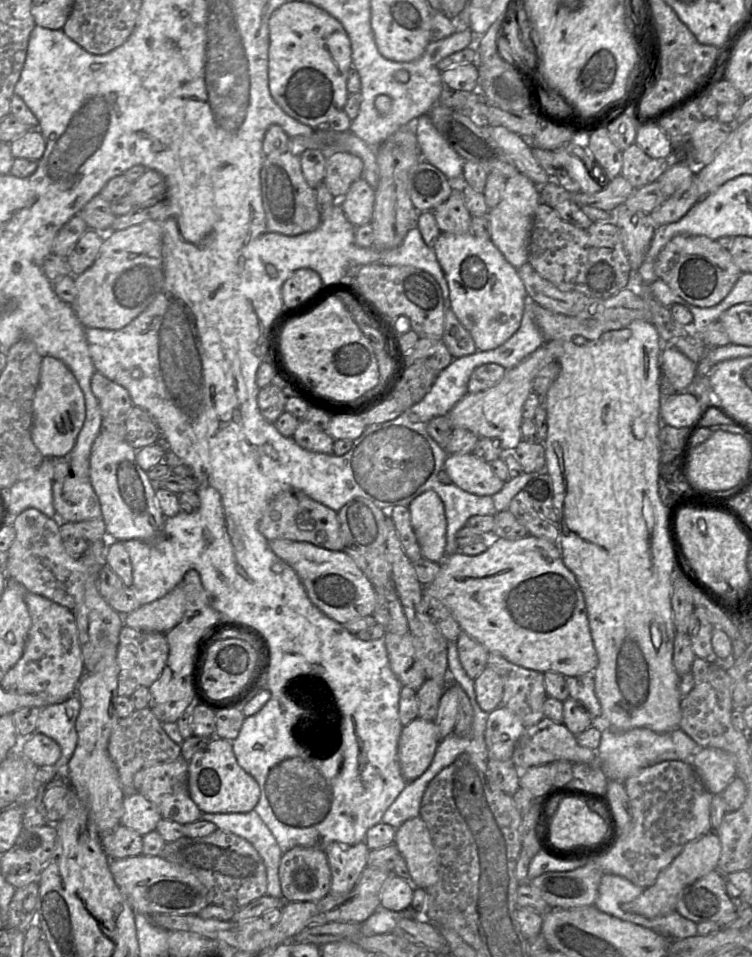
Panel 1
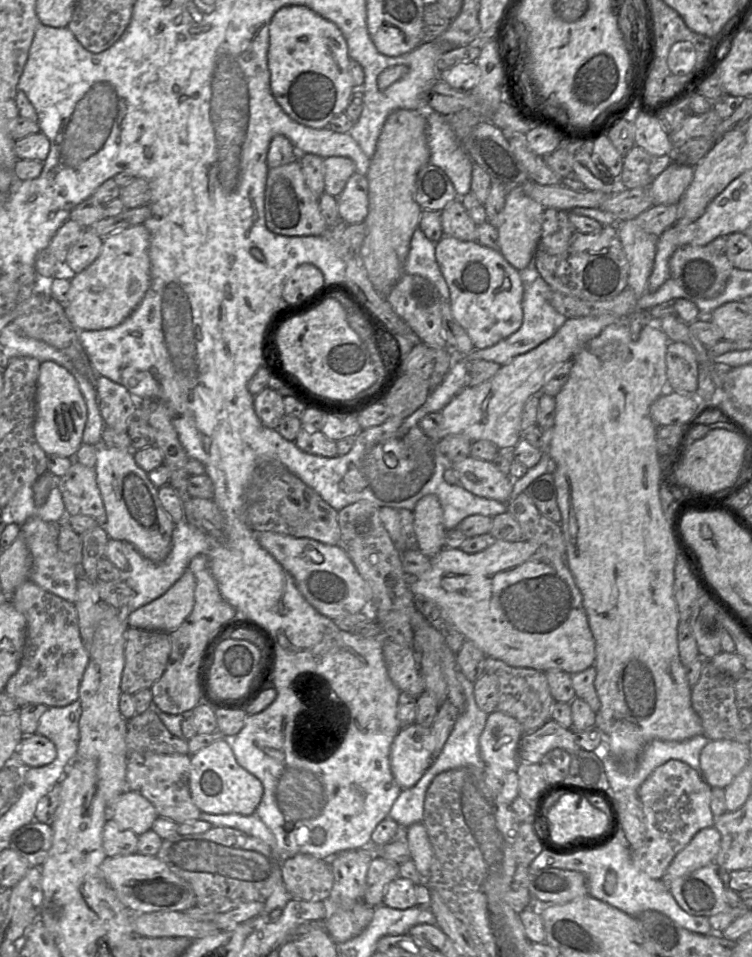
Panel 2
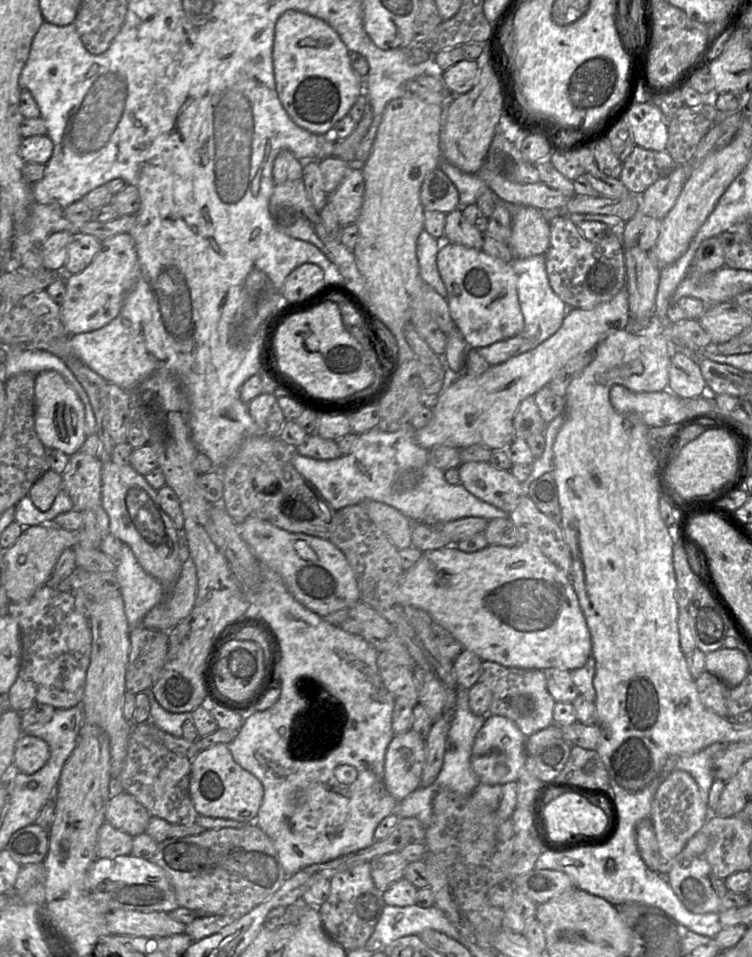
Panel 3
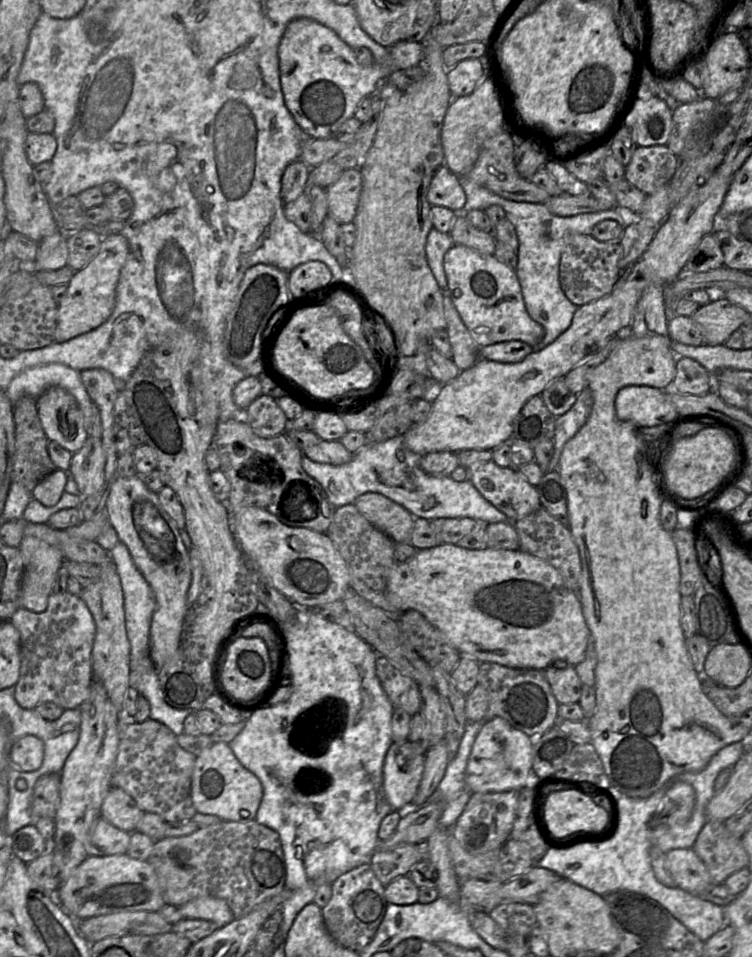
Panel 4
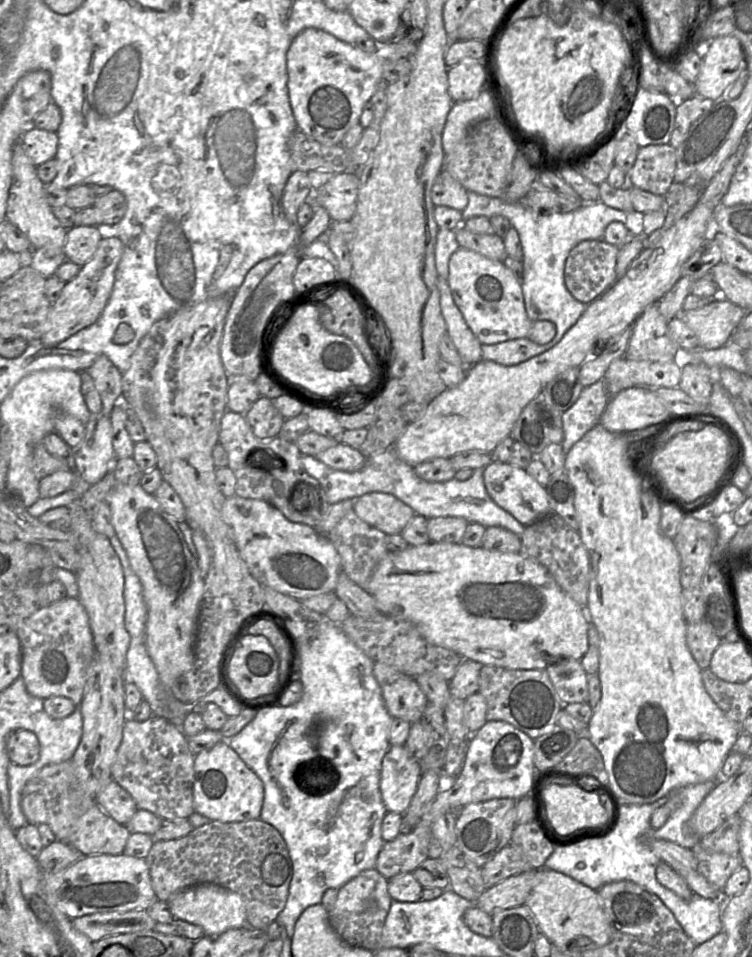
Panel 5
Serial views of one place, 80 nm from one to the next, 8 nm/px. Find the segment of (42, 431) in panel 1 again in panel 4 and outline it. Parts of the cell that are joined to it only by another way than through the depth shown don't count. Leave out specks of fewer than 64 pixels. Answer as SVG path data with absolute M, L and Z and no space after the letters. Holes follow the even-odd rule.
M52 386L36 400L39 420L47 439L57 442L71 453L80 450L88 437L88 430L84 425L82 412L74 396L61 387Z

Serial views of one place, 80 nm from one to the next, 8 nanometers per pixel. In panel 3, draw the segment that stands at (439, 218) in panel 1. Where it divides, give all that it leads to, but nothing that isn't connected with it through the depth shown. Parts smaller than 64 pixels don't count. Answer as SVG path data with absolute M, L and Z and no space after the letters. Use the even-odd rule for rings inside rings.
M458 208L446 214L444 235L452 243L482 250L484 234L469 223Z

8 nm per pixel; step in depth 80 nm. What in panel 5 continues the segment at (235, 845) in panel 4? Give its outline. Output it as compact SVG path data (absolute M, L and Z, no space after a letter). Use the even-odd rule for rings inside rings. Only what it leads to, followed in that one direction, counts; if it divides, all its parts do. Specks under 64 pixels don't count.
M260 819L241 822L210 821L194 828L184 837L155 841L144 859L157 899L168 901L173 894L199 884L219 885L242 896L247 926L259 930L266 930L284 909L293 875L293 864L285 840L274 826Z

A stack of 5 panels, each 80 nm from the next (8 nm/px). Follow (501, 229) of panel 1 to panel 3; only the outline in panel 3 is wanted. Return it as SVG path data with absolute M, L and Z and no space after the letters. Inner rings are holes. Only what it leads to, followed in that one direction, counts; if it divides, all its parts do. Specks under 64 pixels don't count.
M521 206L511 217L508 245L514 258L544 254L549 246L550 229L540 209Z

